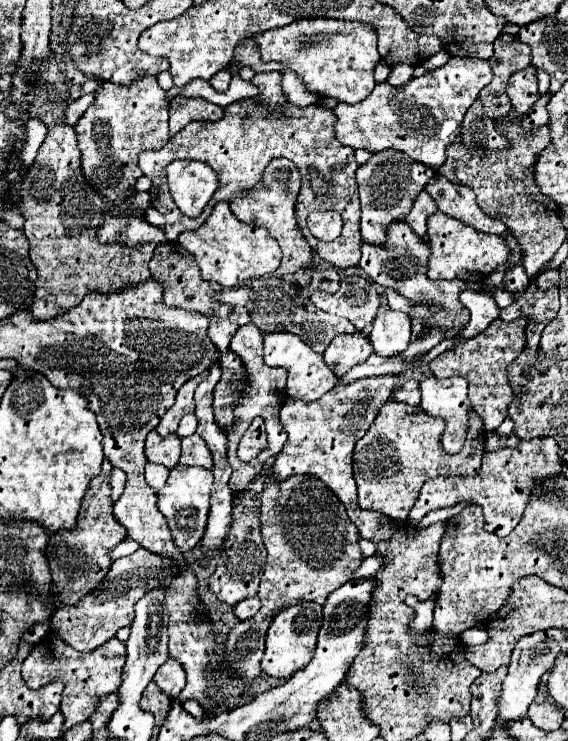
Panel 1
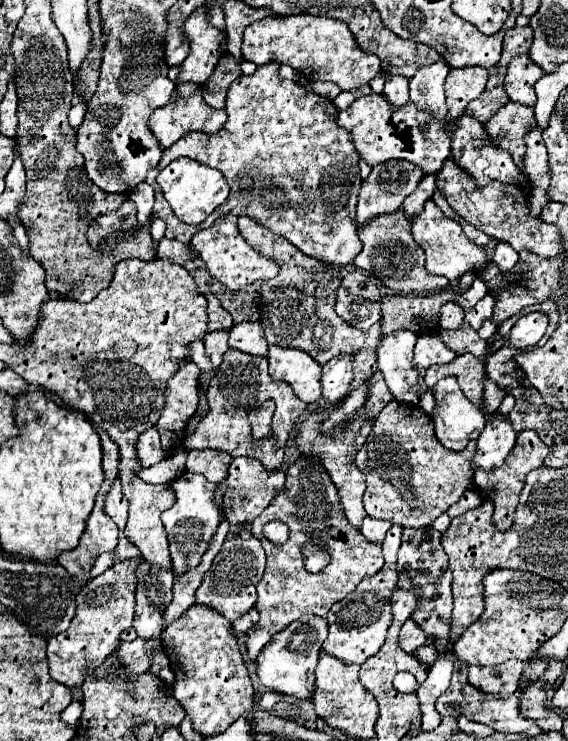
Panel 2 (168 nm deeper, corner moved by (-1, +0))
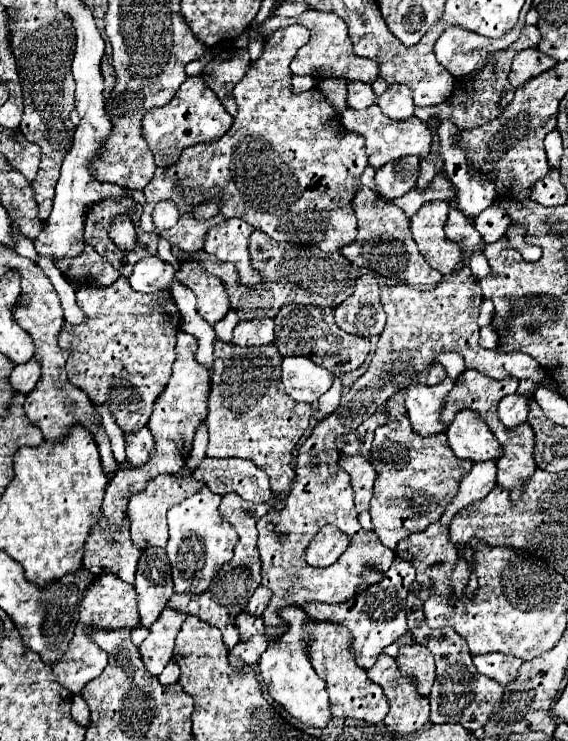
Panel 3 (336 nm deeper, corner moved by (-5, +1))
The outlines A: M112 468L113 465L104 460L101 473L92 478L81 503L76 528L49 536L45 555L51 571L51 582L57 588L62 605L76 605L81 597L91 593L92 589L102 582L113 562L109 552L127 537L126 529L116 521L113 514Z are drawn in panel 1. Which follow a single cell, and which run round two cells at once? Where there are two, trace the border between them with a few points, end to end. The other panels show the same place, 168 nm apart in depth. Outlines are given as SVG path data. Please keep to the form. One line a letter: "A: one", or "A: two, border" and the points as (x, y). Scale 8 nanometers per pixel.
A: one

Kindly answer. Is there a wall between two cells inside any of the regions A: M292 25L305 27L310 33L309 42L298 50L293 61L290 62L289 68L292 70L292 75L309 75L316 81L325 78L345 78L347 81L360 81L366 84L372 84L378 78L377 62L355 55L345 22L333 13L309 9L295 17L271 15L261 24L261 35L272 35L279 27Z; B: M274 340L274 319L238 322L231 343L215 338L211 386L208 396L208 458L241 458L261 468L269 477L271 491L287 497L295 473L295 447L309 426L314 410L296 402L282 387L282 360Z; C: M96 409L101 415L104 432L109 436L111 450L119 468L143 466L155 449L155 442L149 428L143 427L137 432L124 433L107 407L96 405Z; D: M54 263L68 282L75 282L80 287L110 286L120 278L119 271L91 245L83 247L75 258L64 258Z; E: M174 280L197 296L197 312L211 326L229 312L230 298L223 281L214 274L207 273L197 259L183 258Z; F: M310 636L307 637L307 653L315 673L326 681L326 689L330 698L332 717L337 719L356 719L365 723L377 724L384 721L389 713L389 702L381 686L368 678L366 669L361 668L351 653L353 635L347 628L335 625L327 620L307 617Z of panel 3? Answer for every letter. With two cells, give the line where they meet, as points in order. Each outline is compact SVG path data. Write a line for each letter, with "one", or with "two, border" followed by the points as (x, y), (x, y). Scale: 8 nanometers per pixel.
A: one
B: two, border (231, 343), (242, 346), (271, 343)
C: two, border (124, 433), (124, 454), (130, 465)
D: one
E: one
F: one

